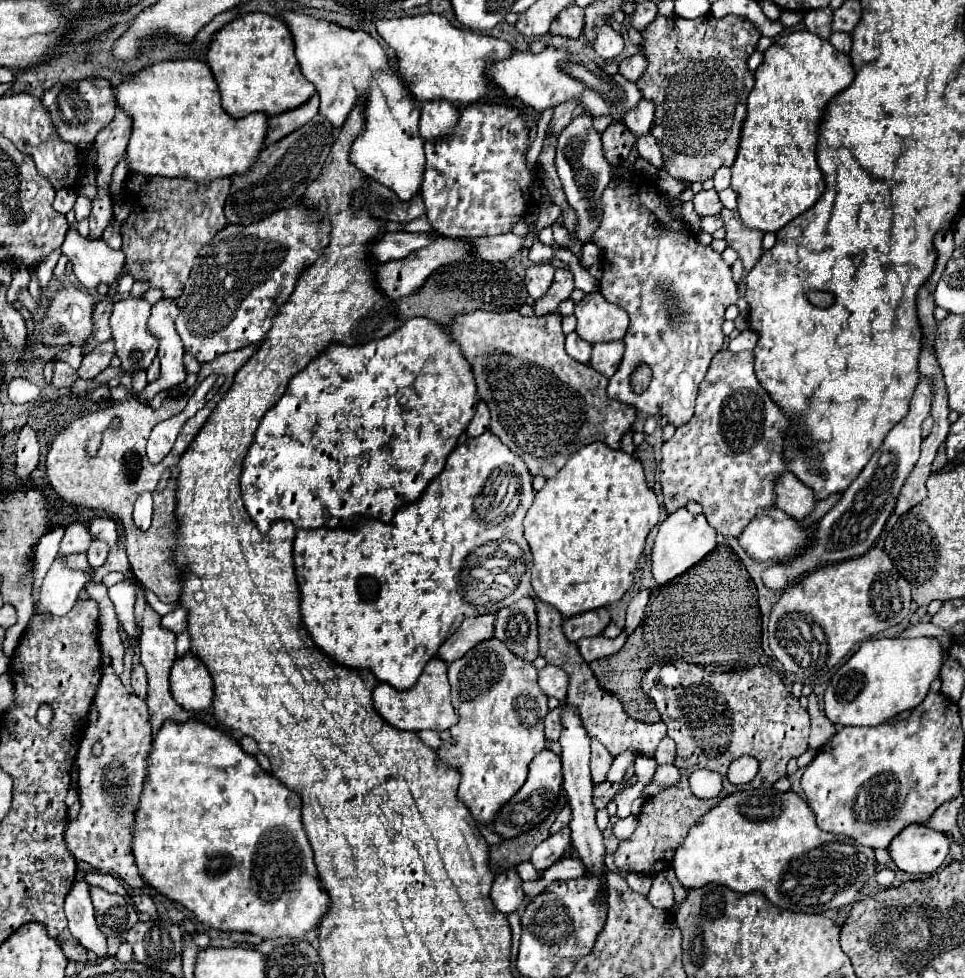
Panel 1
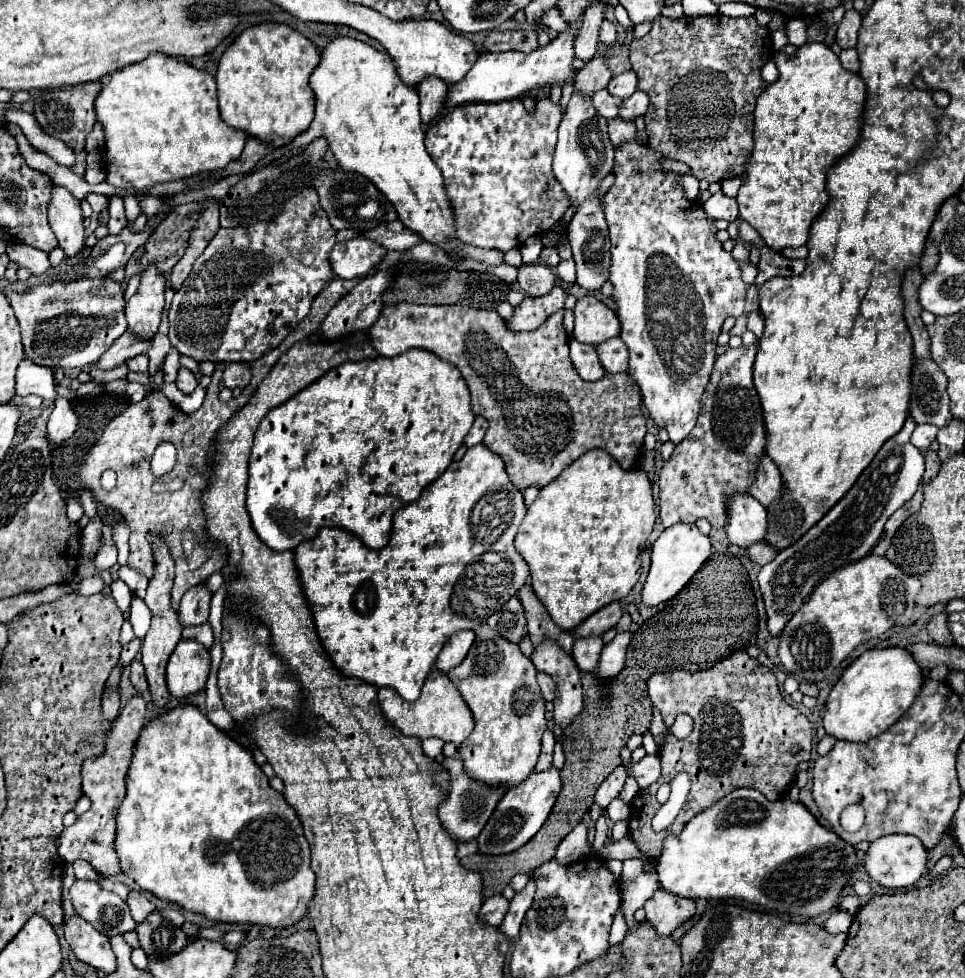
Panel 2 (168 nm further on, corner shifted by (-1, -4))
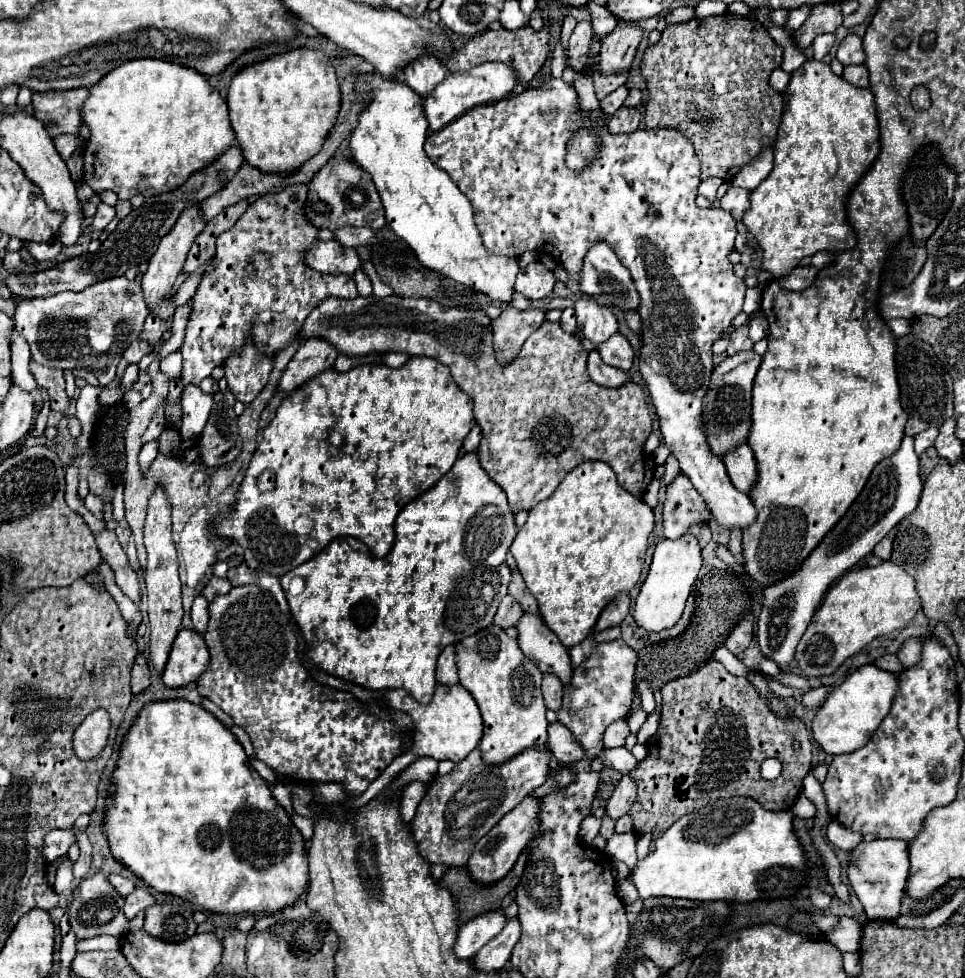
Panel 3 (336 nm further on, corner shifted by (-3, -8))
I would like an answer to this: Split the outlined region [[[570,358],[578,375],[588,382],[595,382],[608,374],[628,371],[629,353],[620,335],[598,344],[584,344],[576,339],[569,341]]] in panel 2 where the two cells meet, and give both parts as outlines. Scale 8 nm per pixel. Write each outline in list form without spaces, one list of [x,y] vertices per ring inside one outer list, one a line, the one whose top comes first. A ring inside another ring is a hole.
[[[620,335],[598,344],[596,351],[600,363],[608,374],[619,374],[628,371],[629,353]]]
[[[576,339],[569,341],[570,358],[578,375],[588,382],[595,382],[604,377],[604,367],[600,363],[596,347],[592,344],[584,344]]]

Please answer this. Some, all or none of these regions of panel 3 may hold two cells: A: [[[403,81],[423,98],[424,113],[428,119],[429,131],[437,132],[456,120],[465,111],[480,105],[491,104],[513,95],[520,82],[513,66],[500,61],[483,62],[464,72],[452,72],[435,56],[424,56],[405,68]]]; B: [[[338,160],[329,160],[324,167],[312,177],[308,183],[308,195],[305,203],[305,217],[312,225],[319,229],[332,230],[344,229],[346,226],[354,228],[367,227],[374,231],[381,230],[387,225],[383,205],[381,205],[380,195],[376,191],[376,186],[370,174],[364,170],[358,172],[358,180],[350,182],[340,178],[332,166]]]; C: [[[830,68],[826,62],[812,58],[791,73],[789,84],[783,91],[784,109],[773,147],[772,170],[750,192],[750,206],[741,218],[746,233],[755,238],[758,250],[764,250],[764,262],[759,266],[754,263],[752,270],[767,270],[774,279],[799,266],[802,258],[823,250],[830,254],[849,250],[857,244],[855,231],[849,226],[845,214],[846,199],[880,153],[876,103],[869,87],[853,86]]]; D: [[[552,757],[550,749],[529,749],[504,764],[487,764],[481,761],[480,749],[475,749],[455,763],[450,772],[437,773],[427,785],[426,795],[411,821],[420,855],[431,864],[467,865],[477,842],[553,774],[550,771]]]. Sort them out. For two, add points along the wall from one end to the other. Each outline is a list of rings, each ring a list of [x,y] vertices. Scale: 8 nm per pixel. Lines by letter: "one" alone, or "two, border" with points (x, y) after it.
A: two, border (448, 72), (441, 82), (423, 99)
B: one
C: one
D: one

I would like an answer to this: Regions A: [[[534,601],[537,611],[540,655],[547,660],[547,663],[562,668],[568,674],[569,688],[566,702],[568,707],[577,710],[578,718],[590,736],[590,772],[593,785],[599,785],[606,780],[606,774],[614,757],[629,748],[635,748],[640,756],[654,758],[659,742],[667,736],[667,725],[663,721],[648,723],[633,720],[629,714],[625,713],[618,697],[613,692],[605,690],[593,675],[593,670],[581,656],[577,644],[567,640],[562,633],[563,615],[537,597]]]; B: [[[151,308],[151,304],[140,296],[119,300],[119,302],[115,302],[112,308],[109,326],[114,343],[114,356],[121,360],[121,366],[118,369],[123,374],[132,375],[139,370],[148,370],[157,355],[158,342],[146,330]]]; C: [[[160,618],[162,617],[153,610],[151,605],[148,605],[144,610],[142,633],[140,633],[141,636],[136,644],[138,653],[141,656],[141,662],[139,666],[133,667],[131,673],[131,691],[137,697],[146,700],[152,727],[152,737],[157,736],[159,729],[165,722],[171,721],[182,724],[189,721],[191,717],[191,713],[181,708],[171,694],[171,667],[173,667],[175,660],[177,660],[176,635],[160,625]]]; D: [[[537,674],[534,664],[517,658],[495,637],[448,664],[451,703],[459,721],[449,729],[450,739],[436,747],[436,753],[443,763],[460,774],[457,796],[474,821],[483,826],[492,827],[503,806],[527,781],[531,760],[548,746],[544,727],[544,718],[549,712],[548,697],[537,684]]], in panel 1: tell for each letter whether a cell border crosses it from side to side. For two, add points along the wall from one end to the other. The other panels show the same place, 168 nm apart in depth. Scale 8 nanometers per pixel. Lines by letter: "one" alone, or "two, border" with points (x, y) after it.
A: two, border (590, 737), (592, 736), (597, 739), (613, 757)
B: one
C: two, border (140, 665), (143, 667), (147, 679), (146, 699)
D: one

